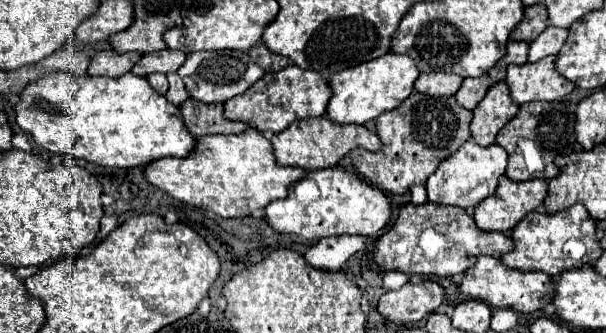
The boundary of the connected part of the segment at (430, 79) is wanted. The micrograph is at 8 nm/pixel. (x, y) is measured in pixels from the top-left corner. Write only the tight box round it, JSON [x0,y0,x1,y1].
[415,73,463,97]

